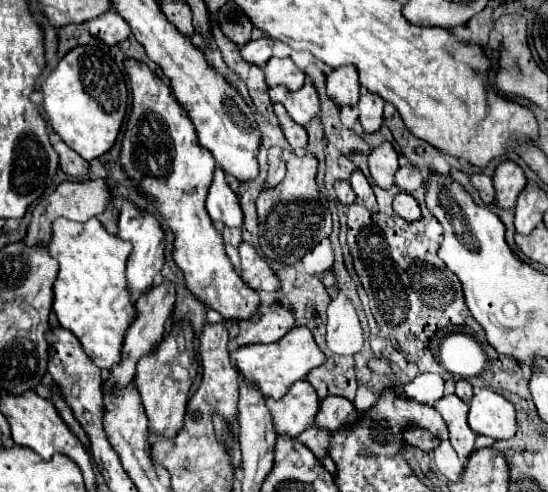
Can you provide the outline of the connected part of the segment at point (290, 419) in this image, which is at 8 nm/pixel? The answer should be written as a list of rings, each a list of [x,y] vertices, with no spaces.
[[[296,381],[282,399],[266,399],[266,407],[272,413],[276,435],[298,437],[308,425],[314,423],[320,403],[312,385]]]

